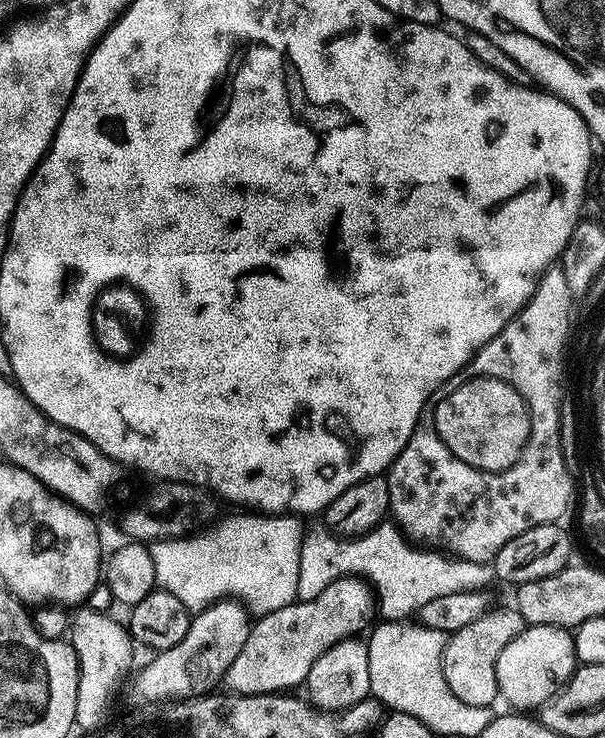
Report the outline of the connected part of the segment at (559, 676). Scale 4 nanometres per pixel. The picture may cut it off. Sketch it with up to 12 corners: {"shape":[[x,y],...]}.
{"shape":[[528,626],[498,654],[499,699],[539,710],[576,673],[573,633]]}

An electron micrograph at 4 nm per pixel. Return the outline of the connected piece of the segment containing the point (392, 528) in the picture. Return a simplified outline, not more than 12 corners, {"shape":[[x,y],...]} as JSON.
{"shape":[[392,522],[309,527],[298,597],[368,581],[385,621],[493,583],[492,564],[421,550]]}

